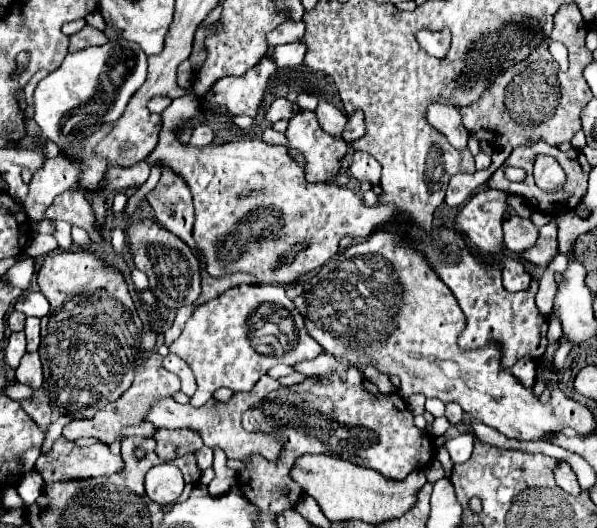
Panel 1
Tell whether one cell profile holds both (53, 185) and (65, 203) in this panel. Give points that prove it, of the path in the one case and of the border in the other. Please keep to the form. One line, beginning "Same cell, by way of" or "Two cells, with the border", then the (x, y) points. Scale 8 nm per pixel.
Two cells, with the border (45, 217), (44, 212), (47, 211), (48, 206), (52, 205), (56, 196), (77, 187)

